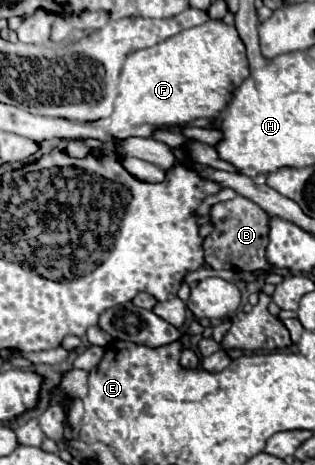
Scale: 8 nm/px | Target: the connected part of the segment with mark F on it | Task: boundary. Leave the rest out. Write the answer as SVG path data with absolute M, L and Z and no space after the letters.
M206 21L154 47L130 53L120 71L112 115L92 125L120 139L124 131L142 123L184 125L200 117L216 117L222 111L222 91L232 95L232 87L240 87L246 75L250 75L246 73L246 49L236 29L222 21Z

